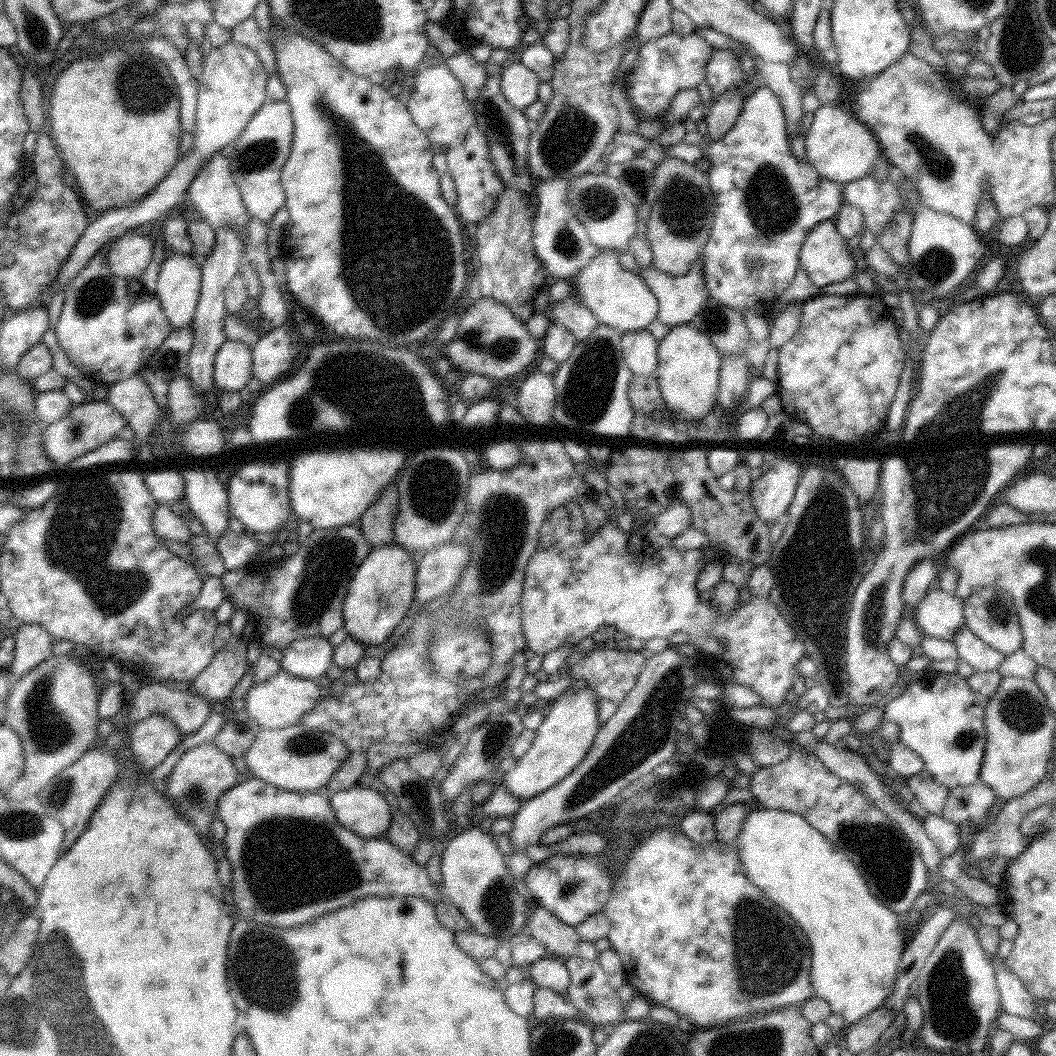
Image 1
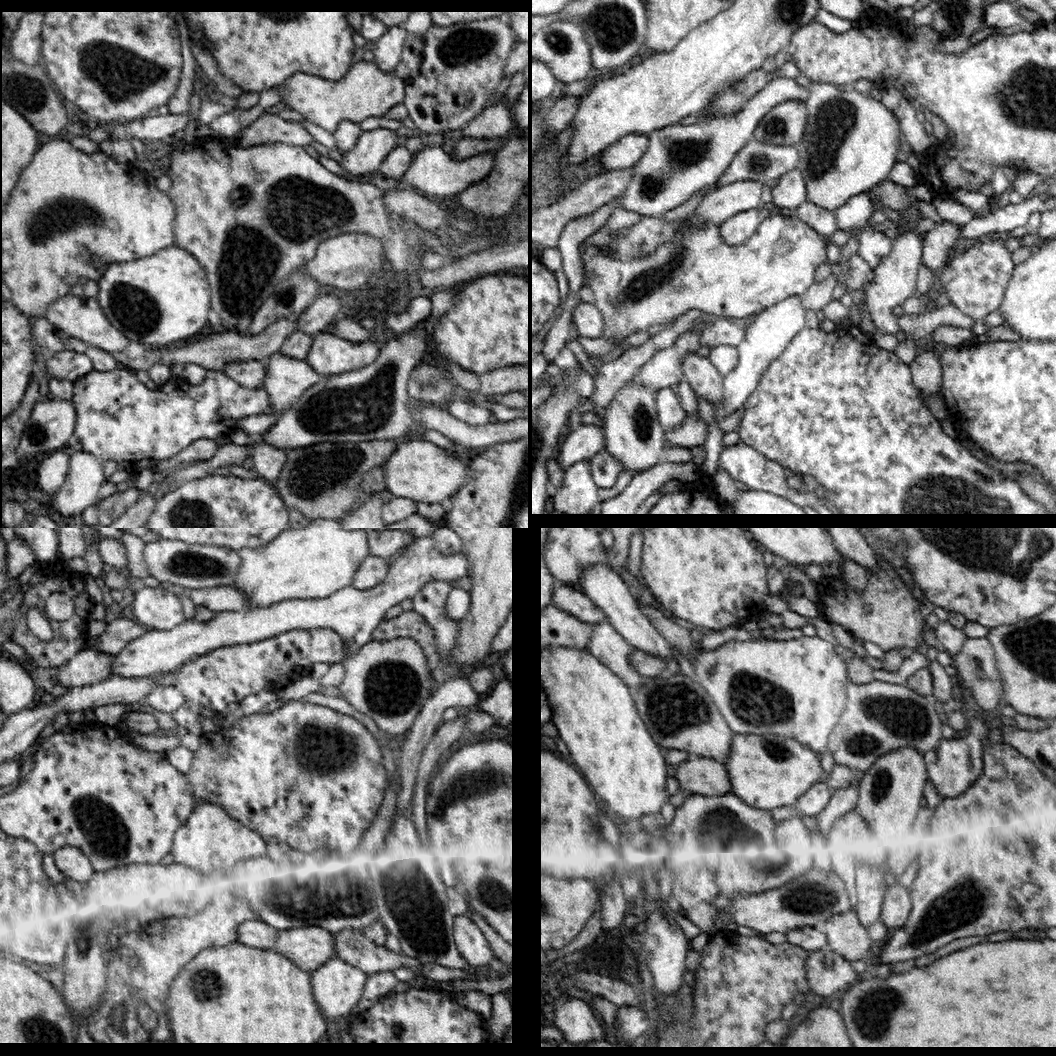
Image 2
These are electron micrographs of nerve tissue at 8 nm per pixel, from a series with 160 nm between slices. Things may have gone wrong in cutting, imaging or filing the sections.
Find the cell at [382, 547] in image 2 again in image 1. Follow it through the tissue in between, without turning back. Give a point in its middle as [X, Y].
[641, 351]

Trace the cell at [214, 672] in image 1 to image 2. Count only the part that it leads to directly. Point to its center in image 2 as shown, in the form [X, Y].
[844, 932]

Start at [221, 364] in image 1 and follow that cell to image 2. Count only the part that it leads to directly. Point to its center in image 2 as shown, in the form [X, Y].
[475, 947]

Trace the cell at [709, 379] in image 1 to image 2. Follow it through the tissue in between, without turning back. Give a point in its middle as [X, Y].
[418, 469]

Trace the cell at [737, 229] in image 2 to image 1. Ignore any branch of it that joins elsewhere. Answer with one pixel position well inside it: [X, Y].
[940, 614]

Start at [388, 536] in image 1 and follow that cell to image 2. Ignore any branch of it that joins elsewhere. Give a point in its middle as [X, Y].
[702, 775]

